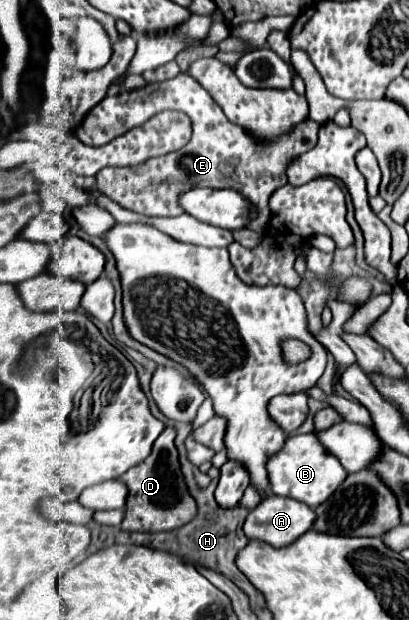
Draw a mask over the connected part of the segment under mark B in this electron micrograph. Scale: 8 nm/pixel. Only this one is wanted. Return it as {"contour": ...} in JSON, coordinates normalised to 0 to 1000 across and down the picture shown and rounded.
{"contour":[[[765,698],[760,702],[707,702],[707,708],[697,711],[697,721],[658,740],[653,760],[658,760],[658,782],[672,798],[731,805],[751,811],[760,821],[800,808],[848,769],[848,760],[839,756],[829,740],[800,731],[800,724],[775,711]]]}

